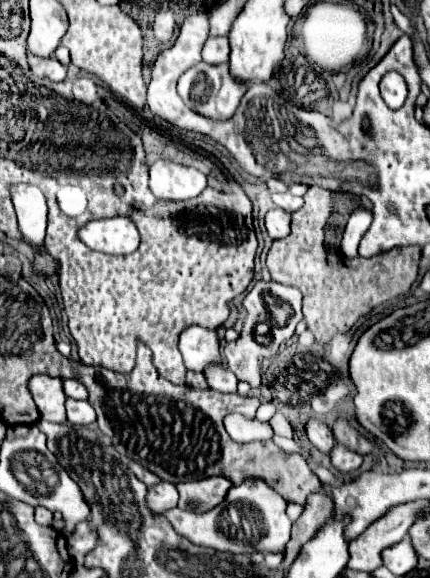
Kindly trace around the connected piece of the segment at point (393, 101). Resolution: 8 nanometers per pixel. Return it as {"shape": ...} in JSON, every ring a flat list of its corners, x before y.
{"shape":[[390,71,380,81,380,93,390,109,400,109,408,97,408,85,400,73]]}

